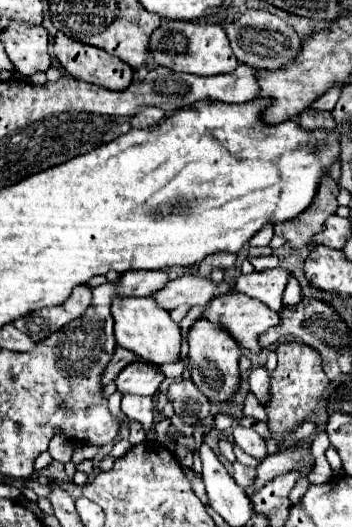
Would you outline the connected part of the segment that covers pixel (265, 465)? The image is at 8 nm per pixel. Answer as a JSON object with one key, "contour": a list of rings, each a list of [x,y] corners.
{"contour":[[[296,447],[296,449],[286,449],[274,455],[268,455],[260,465],[258,465],[258,477],[254,481],[254,485],[248,489],[250,493],[260,489],[264,483],[268,483],[270,479],[290,473],[290,471],[298,471],[302,475],[308,475],[314,469],[314,455],[310,451],[310,447]]]}

